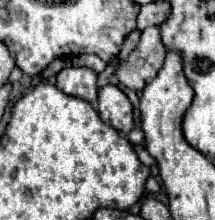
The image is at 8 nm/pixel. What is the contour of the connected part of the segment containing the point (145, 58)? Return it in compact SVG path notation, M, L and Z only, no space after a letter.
M151 27L151 39L141 39L137 49L129 55L127 61L123 61L117 69L119 81L133 89L141 91L153 77L159 73L165 59L165 45L161 41L159 27Z

